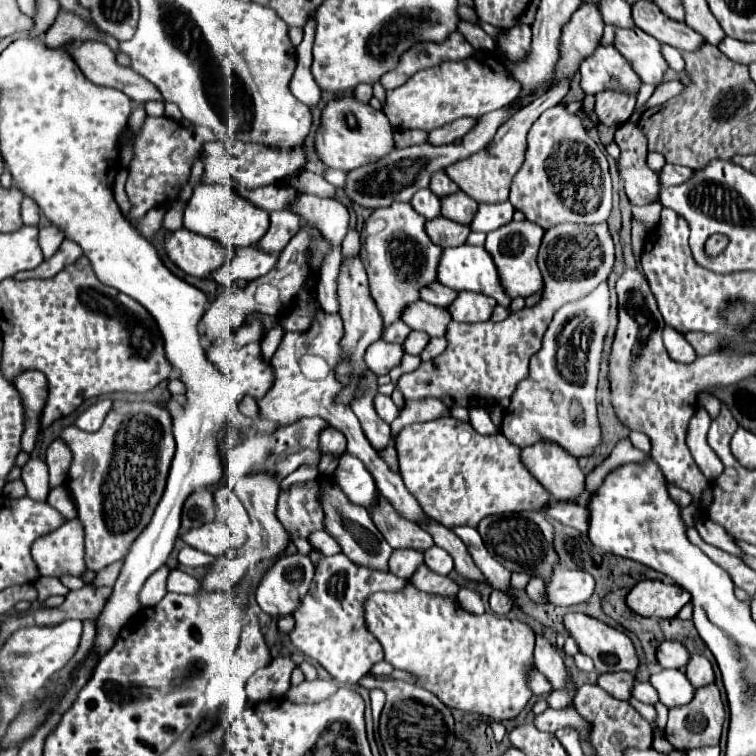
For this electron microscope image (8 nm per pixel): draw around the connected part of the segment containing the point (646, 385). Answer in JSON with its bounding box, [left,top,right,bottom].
[611,271,755,501]

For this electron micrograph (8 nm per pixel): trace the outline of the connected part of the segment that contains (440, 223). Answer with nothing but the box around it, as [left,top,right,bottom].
[425,217,471,249]

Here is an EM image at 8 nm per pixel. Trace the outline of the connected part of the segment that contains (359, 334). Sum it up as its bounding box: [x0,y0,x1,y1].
[337,255,381,405]

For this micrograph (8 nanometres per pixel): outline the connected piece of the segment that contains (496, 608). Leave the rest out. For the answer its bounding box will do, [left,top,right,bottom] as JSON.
[489,591,513,615]

